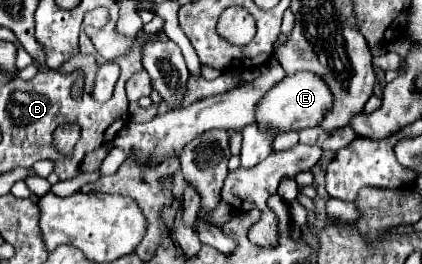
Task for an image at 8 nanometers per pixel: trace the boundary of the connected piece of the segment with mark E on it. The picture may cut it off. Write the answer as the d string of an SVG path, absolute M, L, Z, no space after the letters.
M298 72L294 76L286 76L280 80L258 104L256 108L256 124L260 128L268 128L272 132L286 132L286 130L302 130L312 128L316 124L322 124L322 118L332 106L334 96L330 94L330 88L326 88L326 82L318 78L314 72Z

